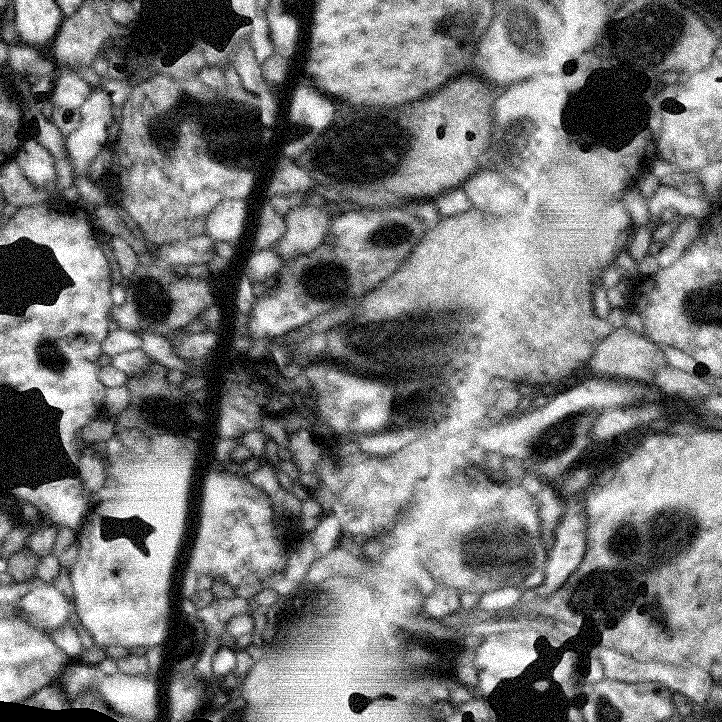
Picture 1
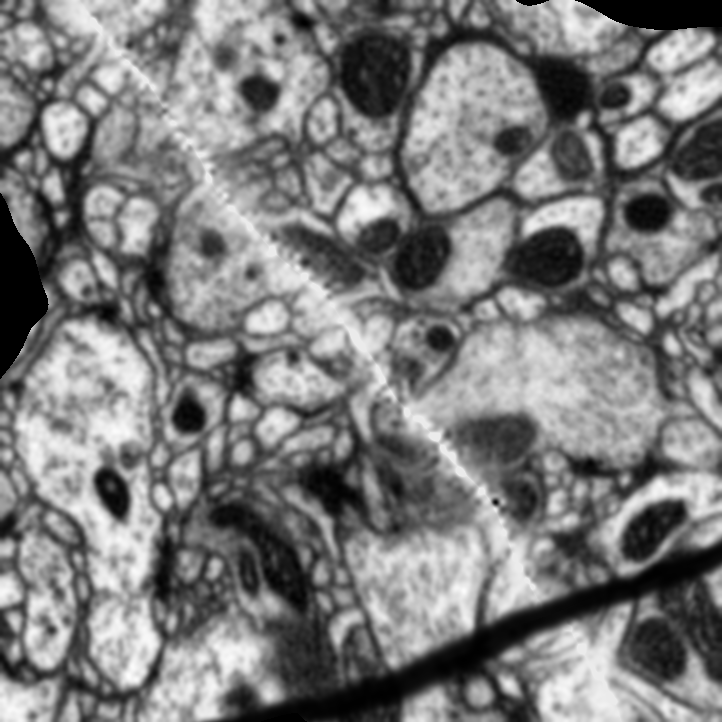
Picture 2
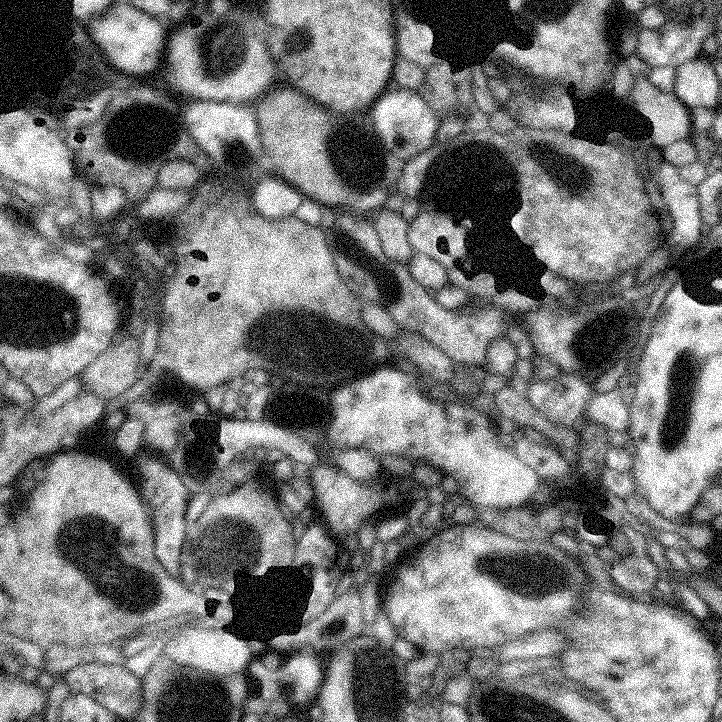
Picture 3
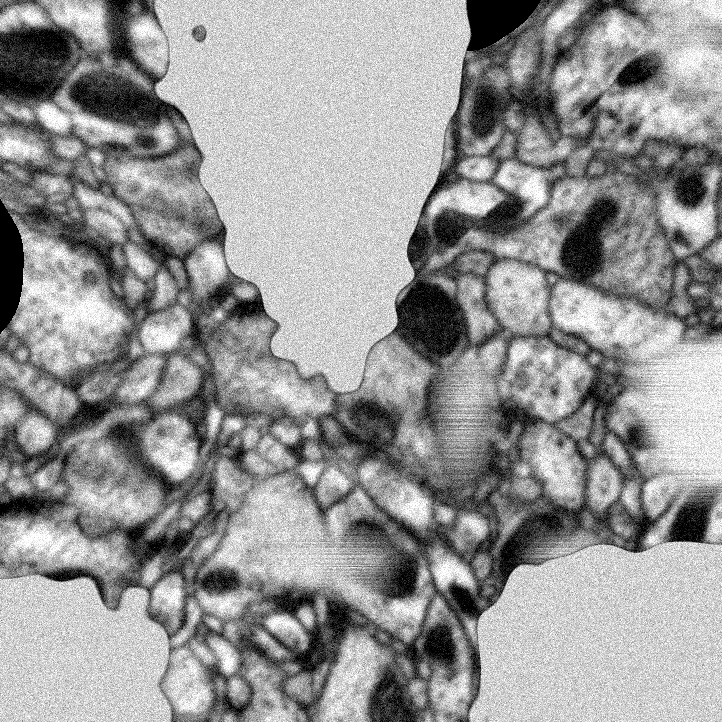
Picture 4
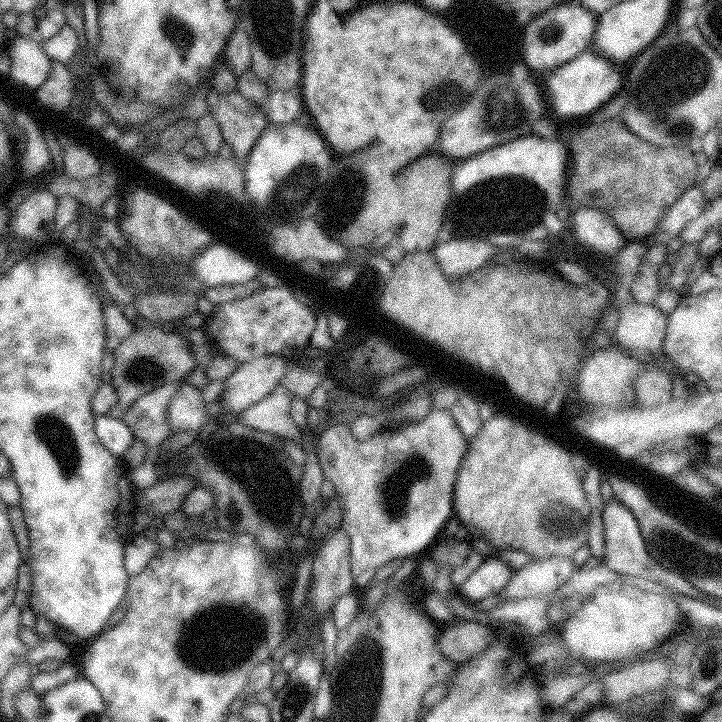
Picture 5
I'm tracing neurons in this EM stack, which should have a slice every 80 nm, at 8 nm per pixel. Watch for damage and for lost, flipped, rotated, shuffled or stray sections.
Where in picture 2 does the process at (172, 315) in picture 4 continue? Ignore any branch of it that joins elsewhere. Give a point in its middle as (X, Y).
(702, 395)

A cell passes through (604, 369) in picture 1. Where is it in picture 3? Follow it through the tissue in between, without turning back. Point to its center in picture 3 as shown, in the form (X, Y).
(120, 368)

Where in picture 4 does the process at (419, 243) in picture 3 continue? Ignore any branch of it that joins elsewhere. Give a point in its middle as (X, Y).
(518, 292)

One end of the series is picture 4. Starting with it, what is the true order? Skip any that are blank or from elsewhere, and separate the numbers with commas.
4, 5, 2, 1, 3

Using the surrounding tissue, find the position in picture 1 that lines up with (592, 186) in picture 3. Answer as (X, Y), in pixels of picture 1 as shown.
(154, 141)

